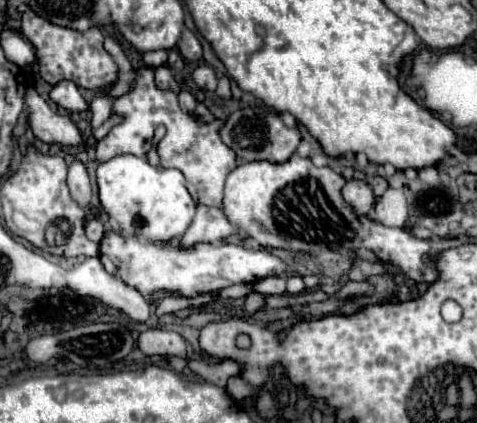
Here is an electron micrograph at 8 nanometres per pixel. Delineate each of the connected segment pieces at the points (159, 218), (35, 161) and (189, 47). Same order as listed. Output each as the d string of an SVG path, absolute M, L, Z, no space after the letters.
M121 154L99 164L97 186L101 208L131 236L169 242L181 238L195 216L195 202L185 188L185 176L173 168L151 166L147 158Z
M29 148L21 162L21 168L13 176L9 176L1 186L5 224L13 234L29 240L31 244L35 244L45 252L65 258L97 256L99 246L91 242L83 232L85 212L69 196L65 180L67 180L67 164L61 156L45 156Z
M183 30L179 52L185 60L201 60L203 48L201 48L201 42L197 40L197 36L191 30Z

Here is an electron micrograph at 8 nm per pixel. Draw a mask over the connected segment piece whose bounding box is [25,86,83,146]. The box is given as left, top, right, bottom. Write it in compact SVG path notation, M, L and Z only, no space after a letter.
M33 86L27 90L25 102L29 106L31 130L41 142L63 146L79 146L83 142L77 124L69 116L53 112Z

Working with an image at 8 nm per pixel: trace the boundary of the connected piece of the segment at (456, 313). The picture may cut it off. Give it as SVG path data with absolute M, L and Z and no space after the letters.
M451 301L445 302L441 308L441 315L447 322L459 322L461 320L461 308Z

